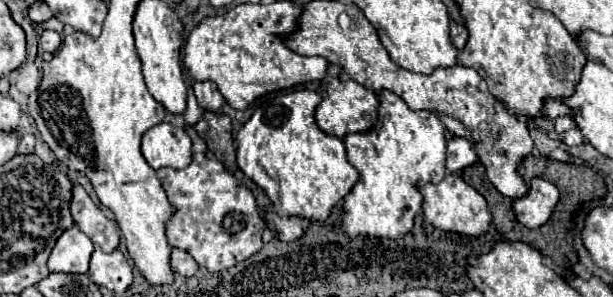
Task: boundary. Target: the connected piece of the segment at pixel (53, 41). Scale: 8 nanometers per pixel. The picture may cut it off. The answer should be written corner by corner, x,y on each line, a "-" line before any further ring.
43,31
41,39
39,39
39,47
43,51
55,53
59,49
59,45
61,45
61,35
59,33
55,33
55,31

